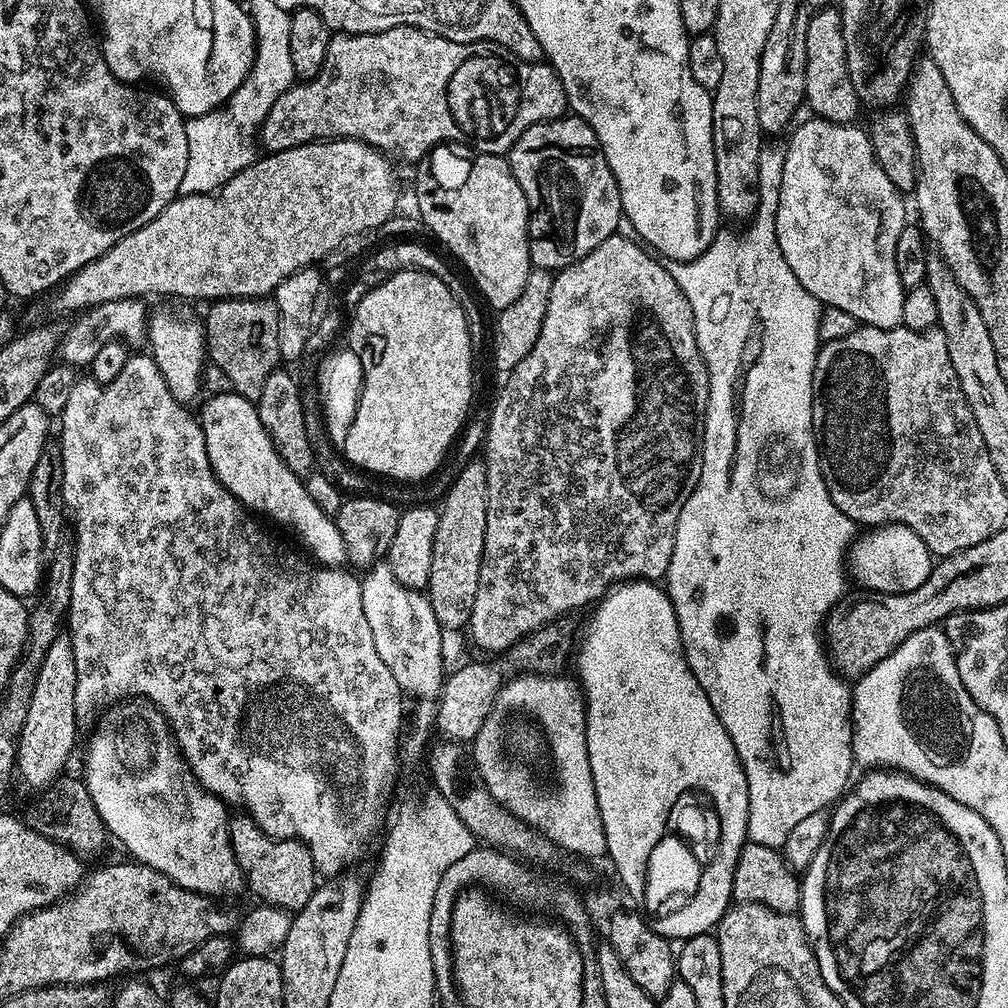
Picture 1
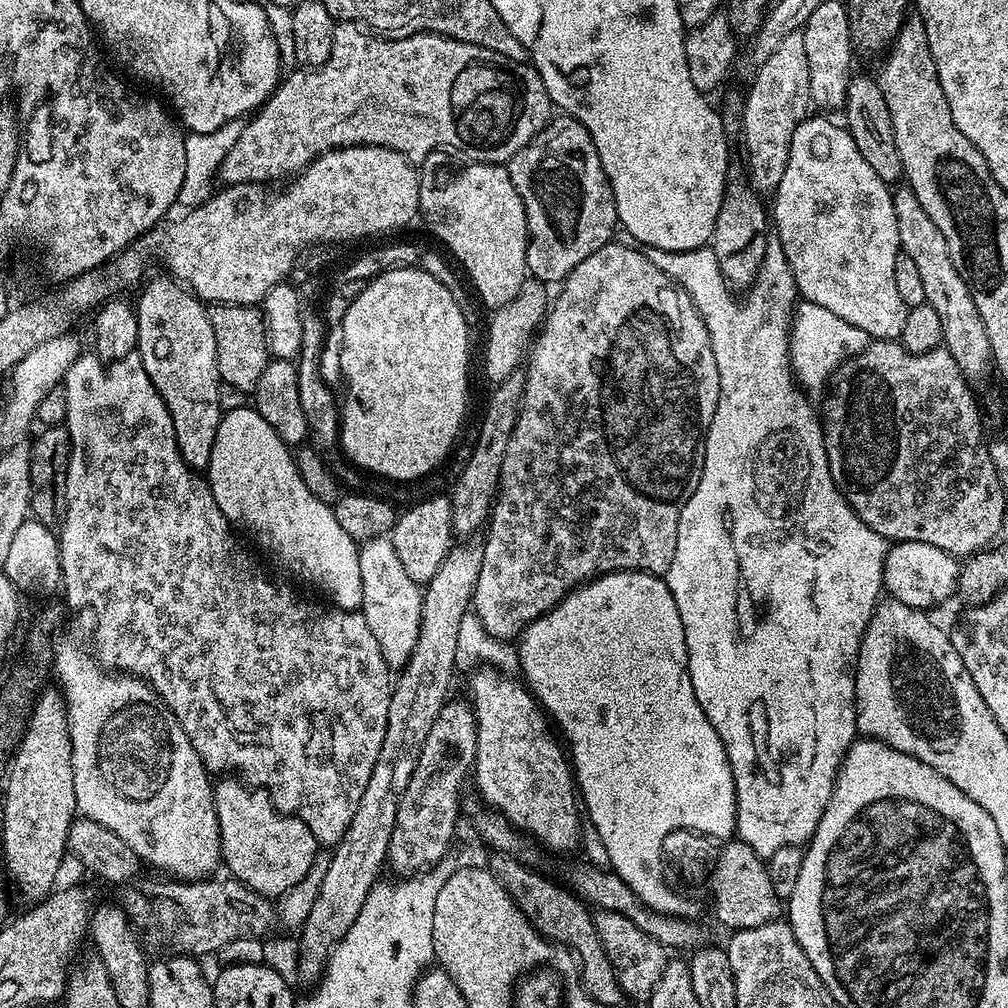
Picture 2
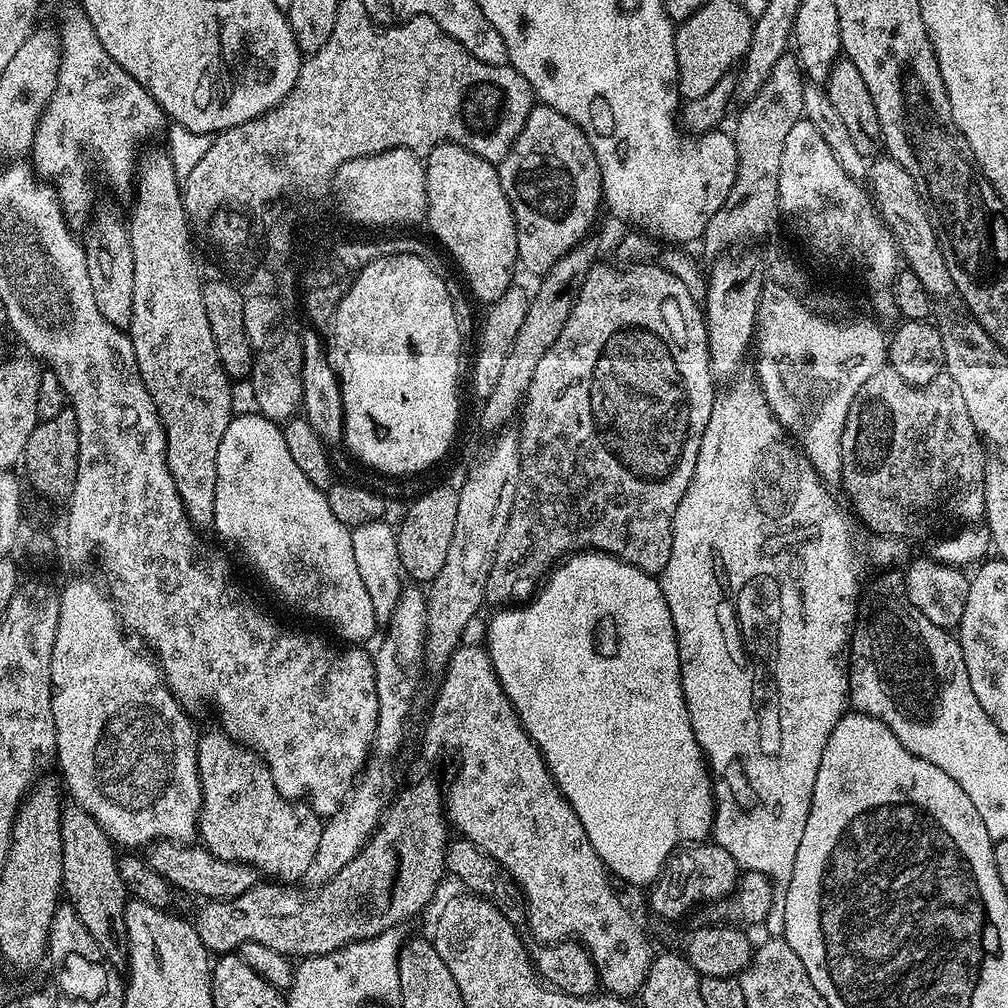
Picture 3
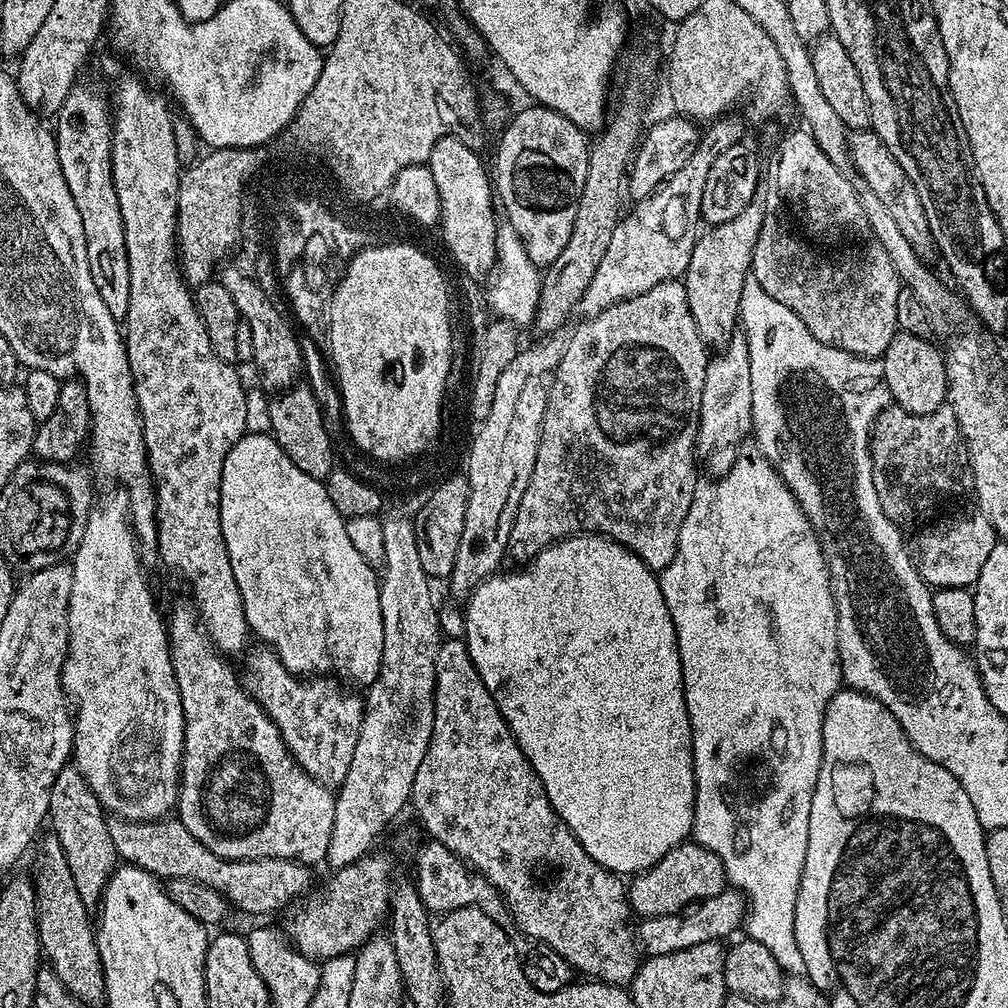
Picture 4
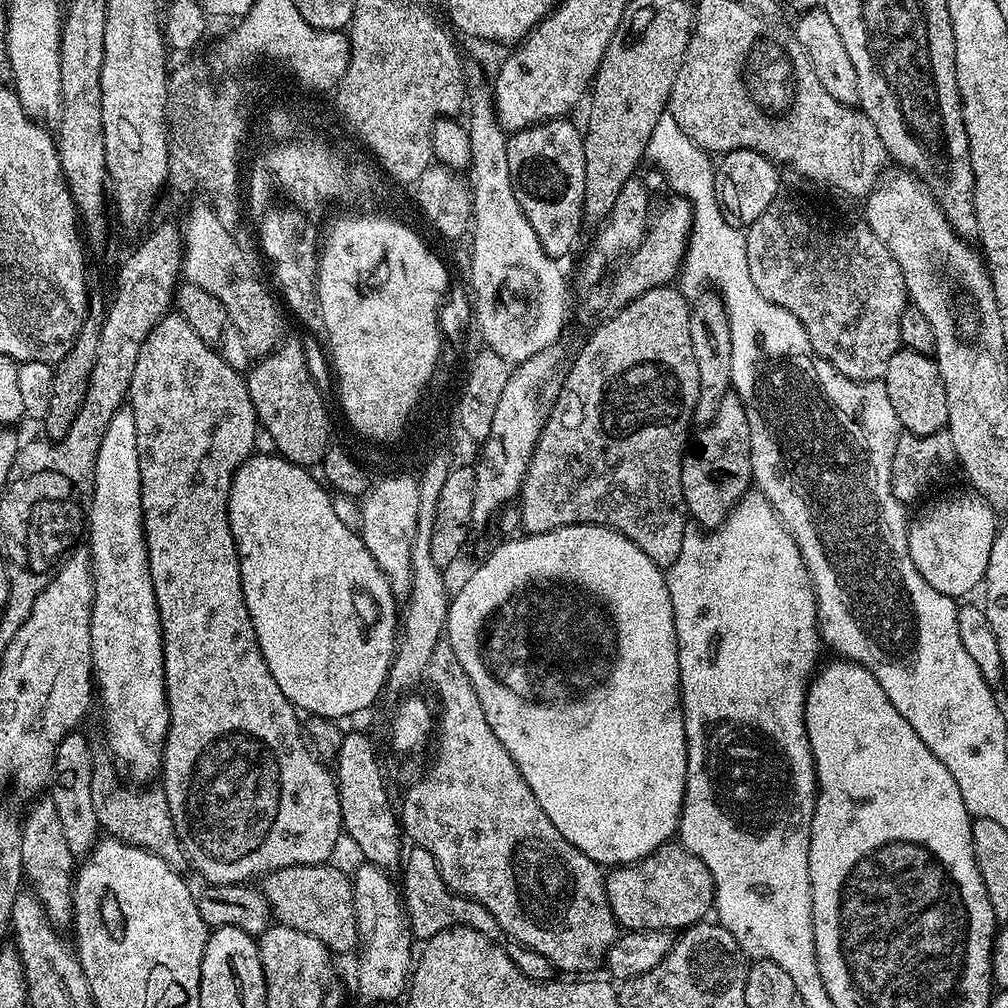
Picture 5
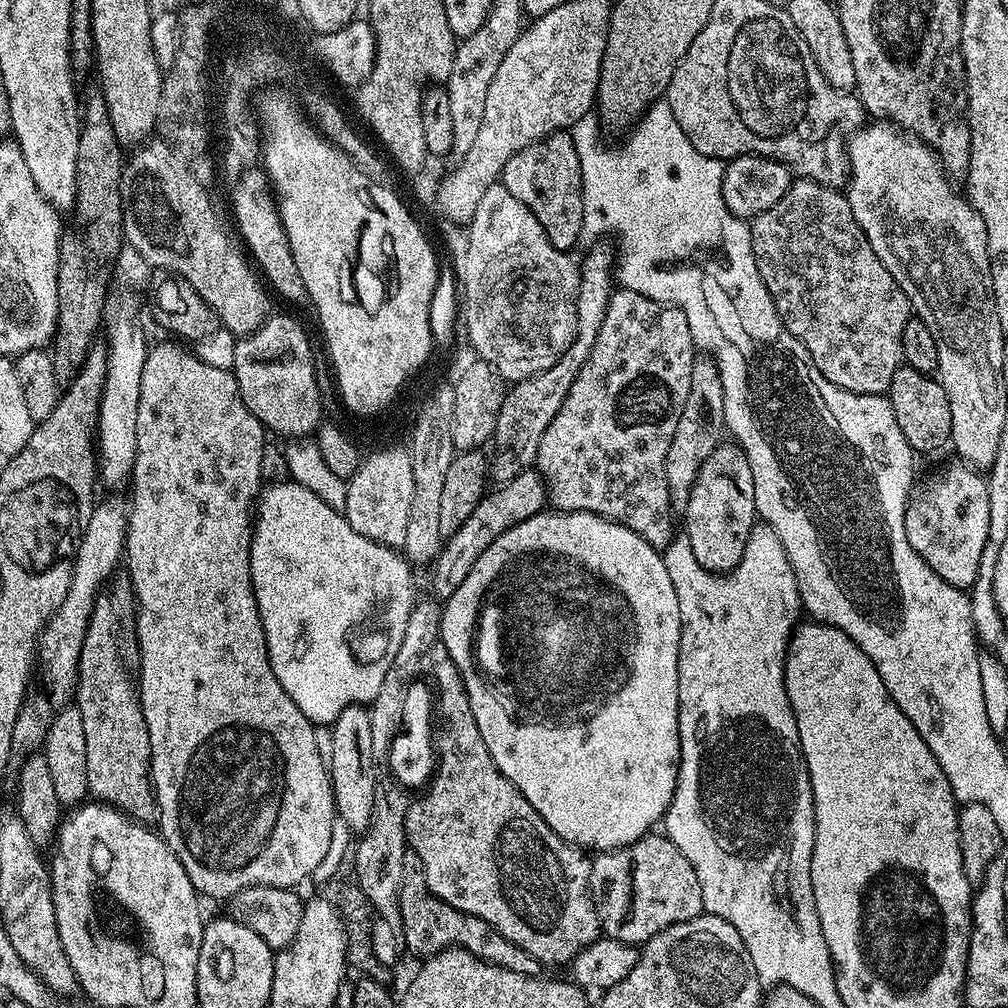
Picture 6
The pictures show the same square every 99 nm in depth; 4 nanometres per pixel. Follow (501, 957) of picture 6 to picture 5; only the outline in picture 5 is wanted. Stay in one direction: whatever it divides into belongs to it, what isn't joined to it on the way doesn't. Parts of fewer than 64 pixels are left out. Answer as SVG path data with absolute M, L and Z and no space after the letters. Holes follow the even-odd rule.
M419 846L409 847L402 861L403 872L402 899L404 910L408 914L408 927L412 929L413 937L417 941L426 942L430 938L434 938L434 934L447 928L457 926L473 928L486 934L486 938L498 941L504 953L514 962L514 966L518 966L518 970L522 974L526 974L526 978L541 982L553 979L554 969L550 958L542 958L542 954L538 954L533 948L527 948L522 942L502 935L498 926L498 918L494 918L494 914L490 914L490 910L486 910L486 906L482 906L482 902L469 900L467 896L462 896L459 892L451 892L448 889L446 882L440 876L440 871L430 854L430 850Z

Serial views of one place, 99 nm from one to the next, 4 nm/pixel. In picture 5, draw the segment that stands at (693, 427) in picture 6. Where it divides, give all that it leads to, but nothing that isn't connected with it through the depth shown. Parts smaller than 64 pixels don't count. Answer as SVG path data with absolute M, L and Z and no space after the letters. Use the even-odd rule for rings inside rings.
M701 295L700 301L691 305L690 346L694 346L694 362L698 362L698 382L700 393L696 409L692 415L697 425L712 423L714 414L724 396L729 395L732 383L732 343L730 342L730 322L724 309L724 301L719 295Z

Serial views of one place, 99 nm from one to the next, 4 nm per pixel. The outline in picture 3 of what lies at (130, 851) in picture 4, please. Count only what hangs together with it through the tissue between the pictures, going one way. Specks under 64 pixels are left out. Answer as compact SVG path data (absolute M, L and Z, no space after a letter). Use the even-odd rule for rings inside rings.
M158 840L147 849L146 859L150 866L154 866L154 870L158 870L158 874L162 874L162 878L169 880L173 889L180 891L181 888L184 892L193 892L208 900L229 900L241 896L258 883L258 870L253 864L218 858L203 846L192 847L196 846L188 842Z

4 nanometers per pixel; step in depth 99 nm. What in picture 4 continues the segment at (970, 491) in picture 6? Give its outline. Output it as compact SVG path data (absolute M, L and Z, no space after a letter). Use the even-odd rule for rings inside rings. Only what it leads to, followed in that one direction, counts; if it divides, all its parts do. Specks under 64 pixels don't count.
M973 514L969 520L956 520L953 524L936 524L933 528L922 529L910 540L910 555L913 566L929 589L971 589L978 574L982 574L986 557L997 543L998 537L990 522L986 522L984 516Z

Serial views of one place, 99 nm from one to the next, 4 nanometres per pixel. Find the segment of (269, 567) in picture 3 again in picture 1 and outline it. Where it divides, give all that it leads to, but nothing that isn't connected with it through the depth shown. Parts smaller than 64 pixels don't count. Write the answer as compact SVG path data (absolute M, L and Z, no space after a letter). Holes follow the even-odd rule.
M234 391L218 396L209 395L203 401L203 404L204 410L201 414L198 414L200 429L204 431L206 454L210 458L210 466L221 486L236 501L243 504L245 509L256 514L265 512L274 523L281 524L284 528L289 528L308 547L308 552L312 555L309 557L315 563L326 568L341 567L347 561L348 555L346 554L346 542L342 542L342 534L338 530L335 519L318 508L307 493L305 481L301 477L295 476L290 470L290 466L286 466L286 462L282 462L278 450L272 444L272 440L262 426L262 418L258 414L256 404Z

